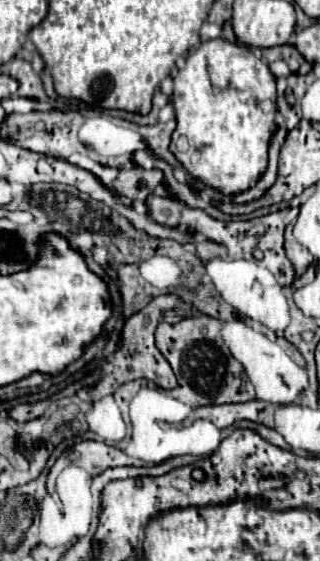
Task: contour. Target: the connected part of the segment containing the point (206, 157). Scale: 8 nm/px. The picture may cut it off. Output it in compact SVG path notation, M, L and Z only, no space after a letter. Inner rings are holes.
M215 38L203 42L201 48L187 56L185 66L173 78L173 106L177 114L177 128L173 132L171 152L177 160L201 182L221 190L223 194L237 194L257 184L267 168L267 146L275 128L275 76L263 58L257 58L247 46ZM179 136L187 136L189 150L179 152L175 142Z

